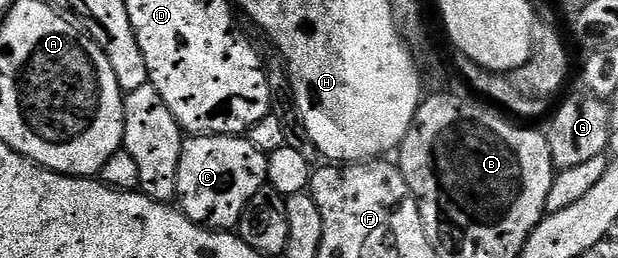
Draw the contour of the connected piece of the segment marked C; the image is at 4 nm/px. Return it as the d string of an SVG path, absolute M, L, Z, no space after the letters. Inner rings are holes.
M192 135L185 140L182 147L182 155L178 163L178 183L176 184L176 195L178 198L179 208L194 222L195 225L202 225L217 231L232 231L239 226L242 211L246 211L246 203L250 203L250 199L254 199L254 195L260 189L265 188L268 179L268 159L262 152L258 151L258 147L254 147L254 143L248 141L247 136L239 137L209 137L207 135Z

